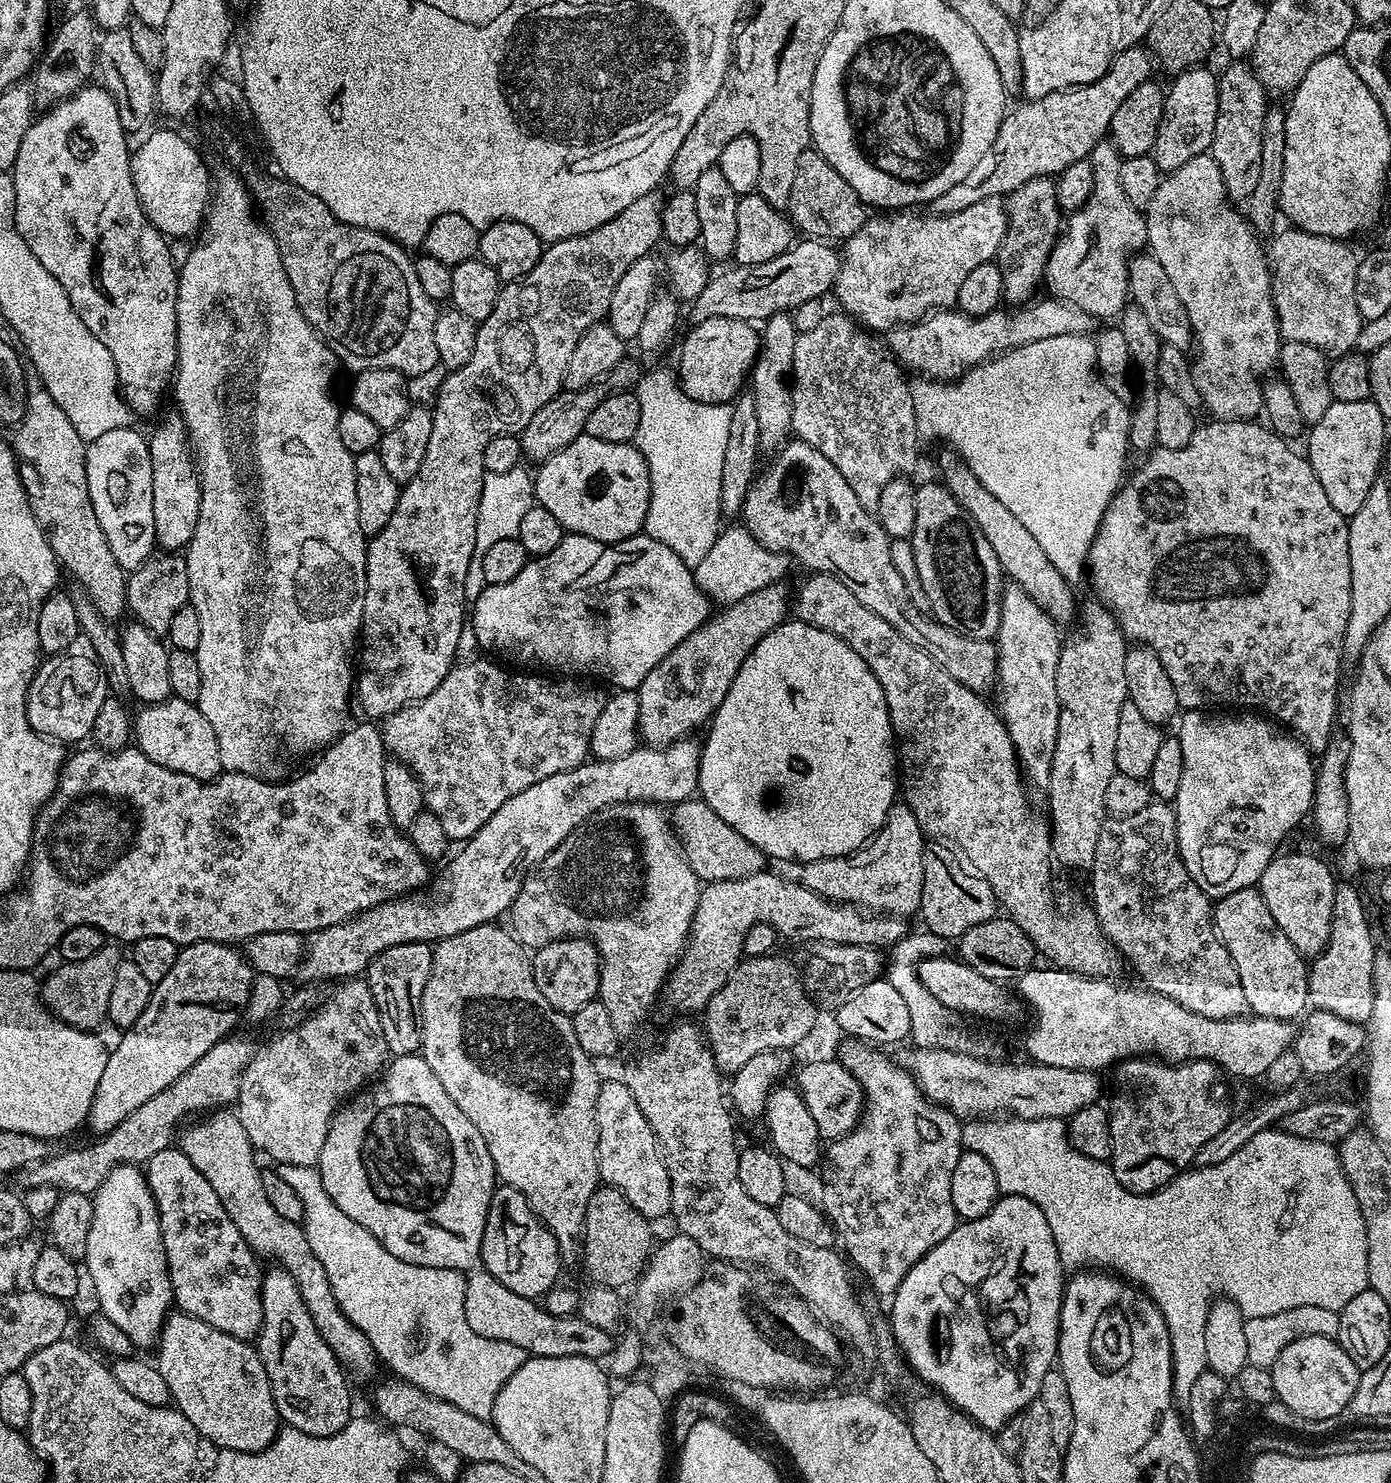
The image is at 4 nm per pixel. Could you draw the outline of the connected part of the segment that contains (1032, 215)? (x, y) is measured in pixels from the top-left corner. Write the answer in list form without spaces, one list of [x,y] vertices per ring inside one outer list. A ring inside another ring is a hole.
[[[1039,176],[1018,186],[1018,190],[1007,197],[1006,207],[1008,229],[994,262],[1002,270],[1003,299],[1009,305],[1023,306],[1037,295],[1036,287],[1041,287],[1046,262],[1062,231],[1062,209],[1056,197],[1055,179]]]

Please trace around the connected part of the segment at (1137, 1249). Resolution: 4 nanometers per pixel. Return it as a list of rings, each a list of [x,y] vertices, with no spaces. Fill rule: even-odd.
[[[981,1118],[965,1123],[960,1130],[960,1143],[969,1152],[977,1152],[982,1154],[982,1158],[986,1158],[986,1162],[990,1162],[990,1167],[994,1170],[994,1178],[998,1178],[998,1186],[1001,1193],[1006,1196],[1021,1196],[1022,1198],[1030,1198],[1030,1202],[1034,1202],[1038,1206],[1038,1210],[1042,1210],[1042,1214],[1046,1214],[1046,1223],[1050,1225],[1050,1234],[1054,1234],[1054,1246],[1058,1246],[1058,1254],[1060,1261],[1064,1263],[1065,1269],[1068,1270],[1111,1270],[1113,1273],[1119,1274],[1121,1277],[1127,1278],[1137,1288],[1148,1293],[1148,1297],[1156,1303],[1158,1310],[1162,1310],[1162,1314],[1166,1318],[1166,1326],[1170,1330],[1170,1346],[1172,1347],[1172,1398],[1177,1405],[1187,1405],[1190,1398],[1190,1386],[1194,1386],[1196,1379],[1206,1371],[1208,1364],[1205,1351],[1205,1329],[1207,1322],[1207,1314],[1212,1308],[1218,1294],[1223,1293],[1227,1299],[1240,1308],[1241,1314],[1245,1318],[1266,1318],[1266,1314],[1282,1314],[1282,1310],[1294,1310],[1294,1306],[1326,1306],[1326,1310],[1334,1310],[1339,1312],[1346,1306],[1346,1302],[1350,1302],[1350,1298],[1354,1298],[1354,1294],[1362,1294],[1362,1290],[1368,1287],[1368,1239],[1366,1238],[1366,1222],[1362,1218],[1362,1210],[1358,1206],[1358,1198],[1354,1198],[1354,1190],[1350,1186],[1350,1182],[1346,1178],[1346,1174],[1340,1165],[1340,1158],[1337,1149],[1326,1142],[1314,1142],[1310,1138],[1294,1138],[1294,1134],[1283,1130],[1269,1130],[1260,1132],[1253,1138],[1249,1144],[1242,1146],[1242,1150],[1238,1150],[1234,1154],[1230,1154],[1230,1158],[1226,1158],[1226,1162],[1218,1162],[1214,1166],[1206,1166],[1198,1168],[1189,1167],[1187,1170],[1175,1176],[1166,1187],[1160,1189],[1159,1192],[1131,1192],[1129,1188],[1124,1188],[1118,1182],[1118,1178],[1114,1178],[1114,1170],[1111,1163],[1095,1160],[1094,1158],[1086,1158],[1086,1154],[1082,1154],[1077,1148],[1072,1147],[1072,1143],[1068,1140],[1068,1125],[1064,1120],[1058,1118],[1038,1118],[1037,1120],[1018,1120],[1015,1118]]]

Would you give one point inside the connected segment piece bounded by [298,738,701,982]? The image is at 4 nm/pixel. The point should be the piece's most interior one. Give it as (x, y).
(480, 883)

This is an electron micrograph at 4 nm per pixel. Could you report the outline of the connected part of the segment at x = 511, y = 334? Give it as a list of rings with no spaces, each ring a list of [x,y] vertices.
[[[659,191],[642,194],[622,214],[610,218],[602,226],[590,230],[581,236],[571,236],[565,240],[553,240],[541,251],[538,262],[530,274],[526,274],[519,282],[508,282],[501,287],[498,294],[498,302],[494,302],[494,310],[490,310],[490,318],[479,321],[476,329],[476,341],[474,342],[474,354],[470,354],[470,362],[461,368],[453,368],[447,373],[448,377],[440,384],[436,392],[436,404],[432,408],[432,421],[434,430],[430,430],[430,443],[426,446],[426,458],[422,458],[422,467],[418,474],[410,478],[408,484],[400,489],[398,506],[394,506],[394,514],[390,514],[390,522],[386,522],[384,529],[376,536],[368,540],[368,557],[366,558],[366,602],[364,603],[364,623],[362,625],[362,643],[358,648],[358,679],[354,684],[354,696],[360,699],[360,708],[365,712],[365,717],[383,718],[402,710],[407,704],[416,704],[426,694],[434,694],[438,686],[446,678],[446,674],[454,666],[457,659],[458,638],[462,638],[462,630],[466,626],[466,570],[470,570],[470,558],[474,554],[474,542],[478,530],[478,502],[482,498],[482,486],[484,485],[484,463],[482,454],[486,450],[486,442],[495,436],[515,436],[524,431],[524,428],[564,388],[564,375],[566,374],[566,362],[570,362],[570,354],[574,354],[574,346],[578,346],[578,338],[586,334],[595,324],[601,323],[607,317],[610,306],[610,294],[614,294],[614,286],[618,286],[622,274],[638,262],[638,258],[649,255],[652,247],[662,240],[662,210],[664,209],[665,197]]]

